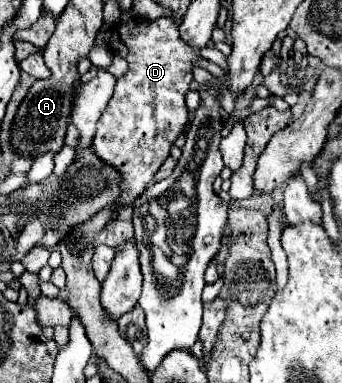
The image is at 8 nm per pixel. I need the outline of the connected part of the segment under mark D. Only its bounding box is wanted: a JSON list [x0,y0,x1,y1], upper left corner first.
[94,17,198,205]

